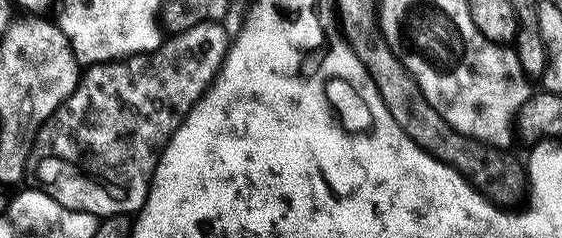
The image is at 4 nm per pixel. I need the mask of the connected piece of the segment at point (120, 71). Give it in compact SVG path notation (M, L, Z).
M206 21L197 23L191 29L179 31L170 34L162 42L160 47L144 54L133 54L124 58L113 58L109 62L94 63L92 66L86 66L83 74L78 78L77 87L73 92L61 100L56 111L49 116L47 126L43 131L43 143L45 139L45 148L36 156L37 159L37 179L46 195L51 196L59 205L63 205L72 211L86 211L98 217L106 215L127 215L132 216L141 210L145 204L145 198L149 192L149 185L153 181L153 170L157 168L157 160L161 157L161 152L165 150L165 144L179 129L179 125L187 117L194 105L201 100L205 90L209 88L210 83L217 78L217 73L221 69L221 63L225 59L225 53L229 50L231 42L230 32L225 32L226 24L221 21Z

